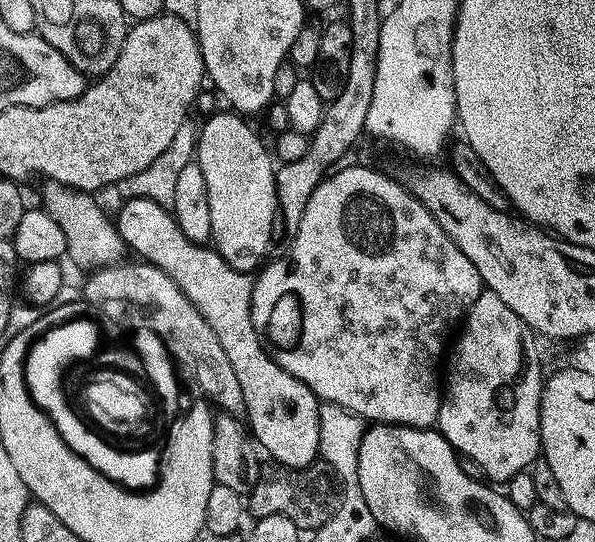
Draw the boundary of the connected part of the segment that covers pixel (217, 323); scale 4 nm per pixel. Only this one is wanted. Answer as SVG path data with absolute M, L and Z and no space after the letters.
M135 196L132 199L120 208L117 217L123 243L128 251L136 250L144 263L156 266L170 276L183 289L185 296L193 300L205 320L209 320L209 328L217 332L217 340L221 340L225 356L229 356L237 371L241 392L245 392L245 418L256 443L266 453L268 450L278 465L294 470L316 465L320 457L321 403L309 386L278 366L268 347L261 341L251 315L251 297L255 286L252 275L234 270L218 250L189 241L185 232L181 232L174 213L166 205L151 198Z

